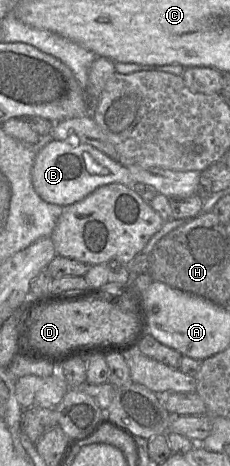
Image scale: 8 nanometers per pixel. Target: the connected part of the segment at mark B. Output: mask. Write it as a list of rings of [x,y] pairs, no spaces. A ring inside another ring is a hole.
[[[58,140],[50,141],[37,154],[31,175],[34,189],[41,199],[62,207],[81,201],[104,185],[120,183],[132,187],[136,183],[126,166],[111,159],[92,145],[79,141],[75,141],[75,143]],[[84,152],[88,152],[99,164],[101,167],[99,174],[90,174],[87,171],[83,159]]]

